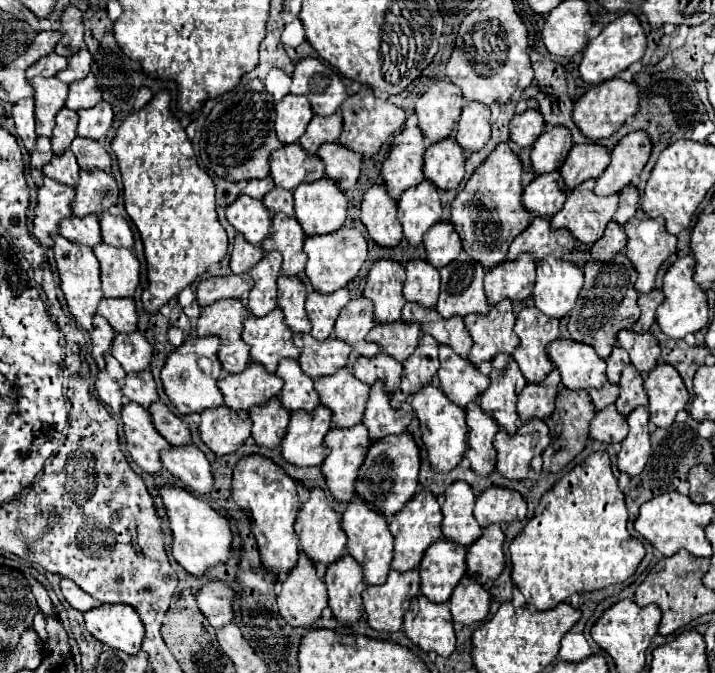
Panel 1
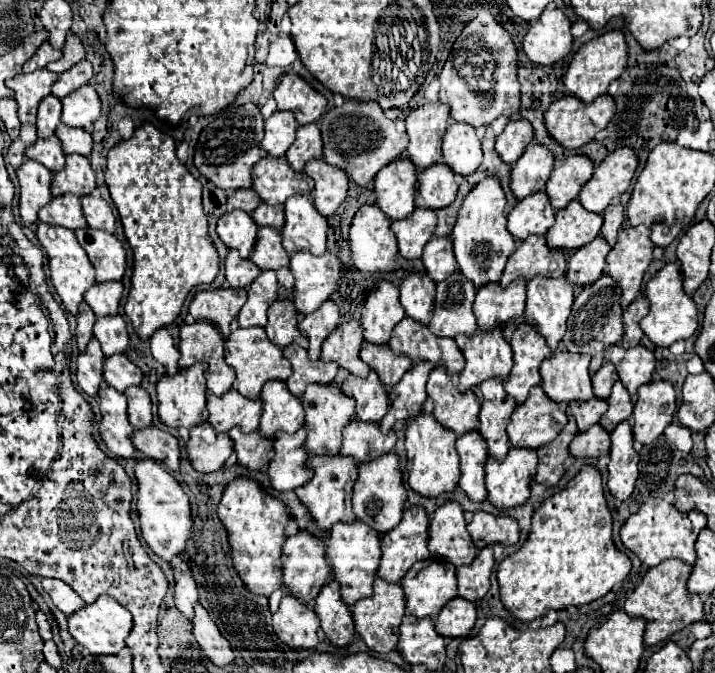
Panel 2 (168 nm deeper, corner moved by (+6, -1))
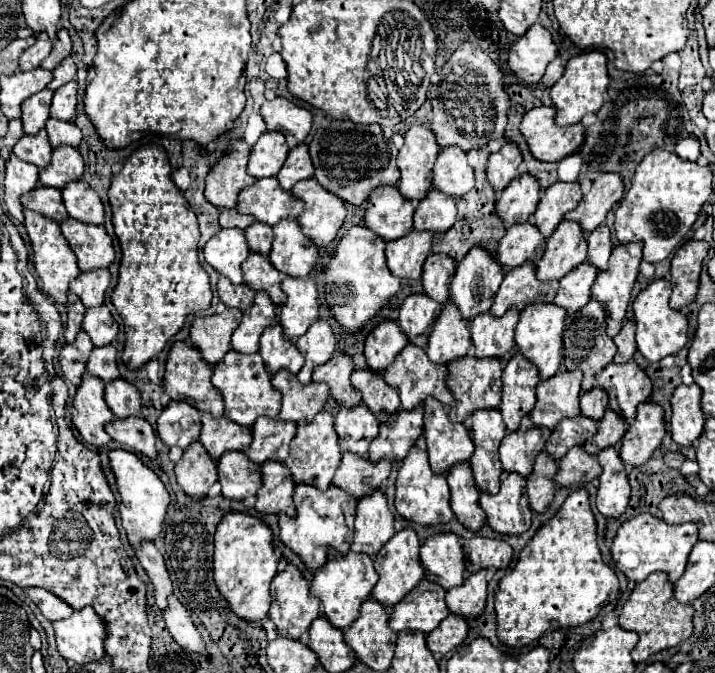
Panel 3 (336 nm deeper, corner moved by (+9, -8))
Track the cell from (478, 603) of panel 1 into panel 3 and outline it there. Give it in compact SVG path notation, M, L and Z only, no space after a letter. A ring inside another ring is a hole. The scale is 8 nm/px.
M449 614L429 636L427 636L427 648L435 654L447 654L463 644L467 638L467 622L455 614Z

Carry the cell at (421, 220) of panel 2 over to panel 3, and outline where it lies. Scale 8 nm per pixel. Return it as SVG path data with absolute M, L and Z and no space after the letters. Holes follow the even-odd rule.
M411 230L407 236L387 242L387 268L397 278L411 278L417 280L421 276L423 262L431 254L433 236L427 232Z

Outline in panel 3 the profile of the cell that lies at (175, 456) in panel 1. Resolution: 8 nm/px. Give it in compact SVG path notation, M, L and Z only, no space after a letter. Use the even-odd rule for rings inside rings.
M143 416L113 418L111 422L107 422L105 430L119 446L123 446L139 456L147 456L147 458L155 460L157 436L155 436L155 430L151 428L151 424Z

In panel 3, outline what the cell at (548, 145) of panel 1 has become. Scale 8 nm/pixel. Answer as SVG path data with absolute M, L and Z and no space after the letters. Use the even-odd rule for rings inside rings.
M521 174L521 178L517 178L503 192L499 192L495 208L499 218L507 222L505 226L513 226L529 222L537 204L539 204L539 182L529 174Z

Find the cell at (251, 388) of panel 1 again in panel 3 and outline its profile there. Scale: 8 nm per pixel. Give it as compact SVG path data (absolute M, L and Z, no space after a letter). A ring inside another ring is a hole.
M201 414L199 442L217 462L225 452L245 452L251 444L251 430L229 422L225 416L213 418L211 414Z

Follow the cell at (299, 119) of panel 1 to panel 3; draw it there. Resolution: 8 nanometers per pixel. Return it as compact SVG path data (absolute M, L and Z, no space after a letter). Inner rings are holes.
M265 132L259 142L251 148L247 172L253 178L269 178L277 176L285 158L287 158L287 142L281 132Z

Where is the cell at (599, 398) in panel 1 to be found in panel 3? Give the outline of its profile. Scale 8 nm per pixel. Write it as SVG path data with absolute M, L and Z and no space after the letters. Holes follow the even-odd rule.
M573 418L573 420L563 420L555 432L551 432L547 444L545 444L545 452L553 458L553 460L561 460L569 448L585 444L589 438L593 438L597 432L597 422L589 420L589 418Z

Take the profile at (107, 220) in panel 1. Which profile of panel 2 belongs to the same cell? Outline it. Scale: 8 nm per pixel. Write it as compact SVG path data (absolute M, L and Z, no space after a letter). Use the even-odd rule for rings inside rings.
M86 195L82 197L82 211L90 227L100 231L116 233L116 217L110 209L110 205L100 195Z

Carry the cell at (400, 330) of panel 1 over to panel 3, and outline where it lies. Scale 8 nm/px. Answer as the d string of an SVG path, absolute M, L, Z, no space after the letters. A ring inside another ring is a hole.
M369 368L355 370L351 374L351 384L361 392L363 404L377 416L379 422L387 422L393 414L399 412L399 394L389 384L385 384L381 374L371 372Z

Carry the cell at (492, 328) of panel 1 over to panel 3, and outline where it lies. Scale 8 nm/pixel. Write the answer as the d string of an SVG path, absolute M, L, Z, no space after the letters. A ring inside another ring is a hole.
M465 356L447 364L447 388L455 396L455 404L449 410L451 422L465 422L475 410L495 410L501 402L501 364L497 358L473 358Z

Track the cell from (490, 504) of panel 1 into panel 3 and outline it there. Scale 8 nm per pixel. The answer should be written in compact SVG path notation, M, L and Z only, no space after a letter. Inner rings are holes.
M471 538L465 542L465 548L467 548L465 568L469 574L487 568L507 568L513 558L513 548L503 540Z

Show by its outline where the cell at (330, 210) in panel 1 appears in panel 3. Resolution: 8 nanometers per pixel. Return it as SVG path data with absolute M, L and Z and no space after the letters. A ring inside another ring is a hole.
M283 220L273 226L273 246L269 260L275 270L293 278L305 278L313 270L317 254L317 246L303 236L297 220Z

